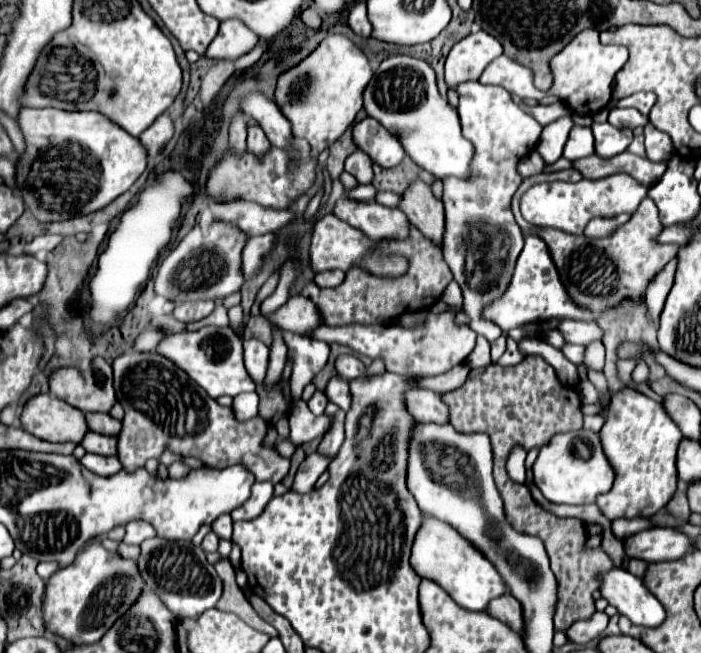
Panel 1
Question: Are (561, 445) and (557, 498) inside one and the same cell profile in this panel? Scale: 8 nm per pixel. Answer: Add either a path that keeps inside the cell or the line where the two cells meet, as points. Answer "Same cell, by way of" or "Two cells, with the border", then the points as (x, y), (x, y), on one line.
Same cell, by way of (557, 479)

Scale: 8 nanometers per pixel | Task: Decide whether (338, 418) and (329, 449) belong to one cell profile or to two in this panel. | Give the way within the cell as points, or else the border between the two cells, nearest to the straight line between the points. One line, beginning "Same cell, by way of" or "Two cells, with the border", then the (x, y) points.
Same cell, by way of (333, 448)

